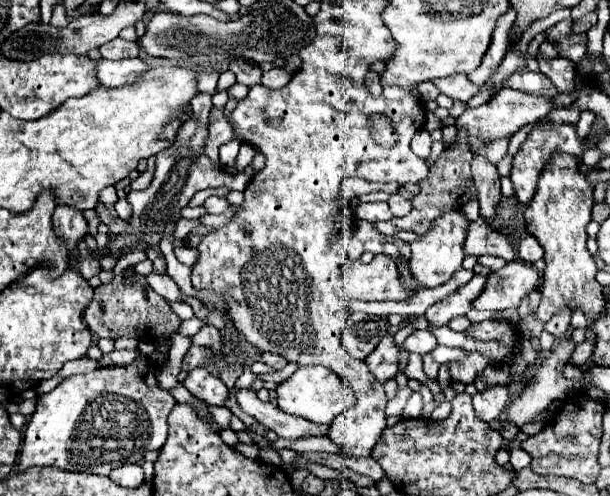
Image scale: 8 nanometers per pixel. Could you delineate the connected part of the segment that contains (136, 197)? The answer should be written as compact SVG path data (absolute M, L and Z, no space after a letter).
M197 93L197 99L193 99L193 103L191 103L191 111L195 111L193 121L187 121L181 127L177 141L171 147L157 153L157 171L155 171L151 185L143 191L131 191L127 195L127 201L133 209L129 221L127 221L129 233L109 235L107 247L95 249L97 255L101 255L101 257L109 255L109 257L119 259L125 251L131 251L131 249L145 251L147 247L159 245L161 239L173 235L175 223L181 219L181 209L187 207L189 201L193 199L193 195L201 189L225 185L229 189L243 191L247 187L247 183L249 183L247 175L243 175L243 173L231 175L231 173L225 173L223 169L213 169L213 163L203 153L203 145L205 145L205 139L207 139L207 127L205 127L205 121L203 121L207 117L203 115L203 111L211 111L211 95L209 93Z

